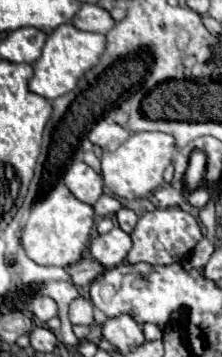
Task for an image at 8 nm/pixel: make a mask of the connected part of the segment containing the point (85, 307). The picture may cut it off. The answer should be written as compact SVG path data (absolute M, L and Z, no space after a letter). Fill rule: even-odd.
M84 297L74 299L70 303L70 321L72 321L72 325L92 325L94 323L94 305Z

